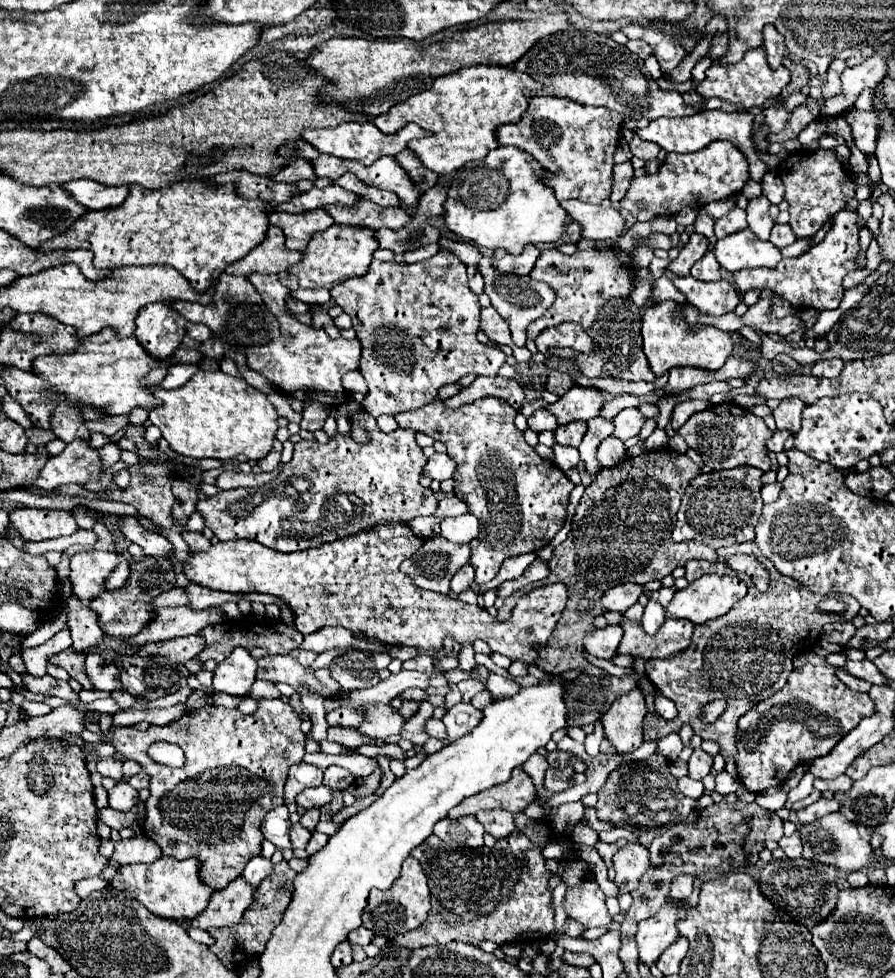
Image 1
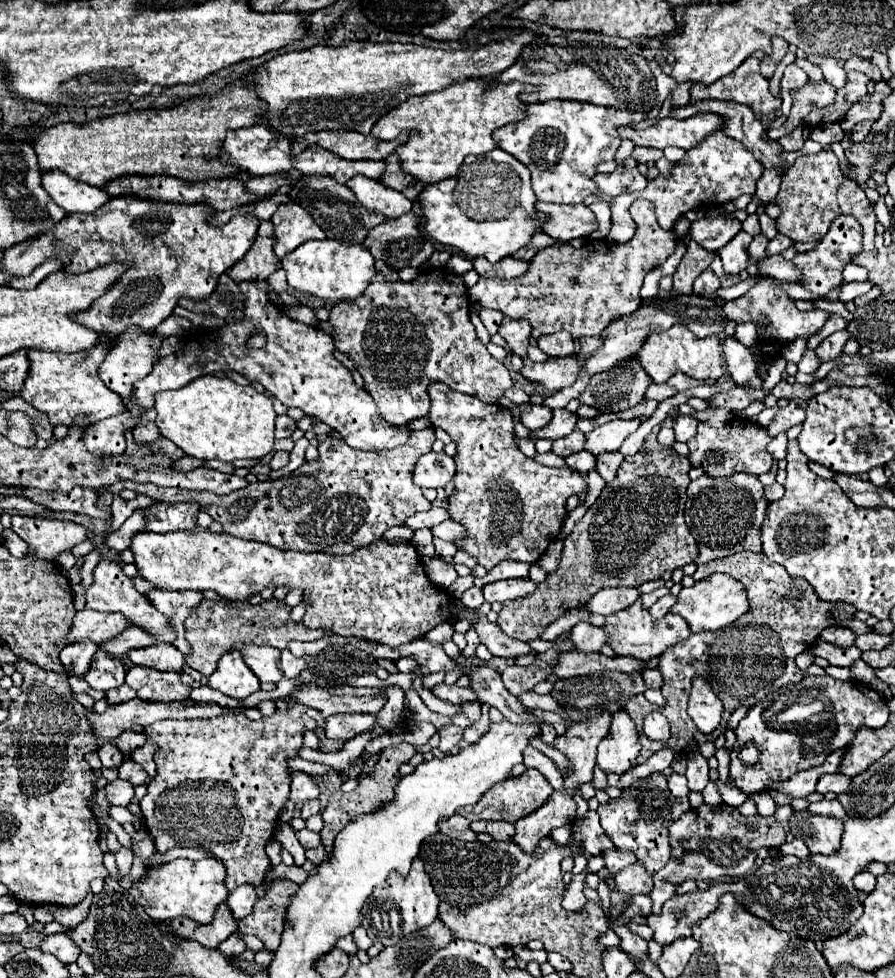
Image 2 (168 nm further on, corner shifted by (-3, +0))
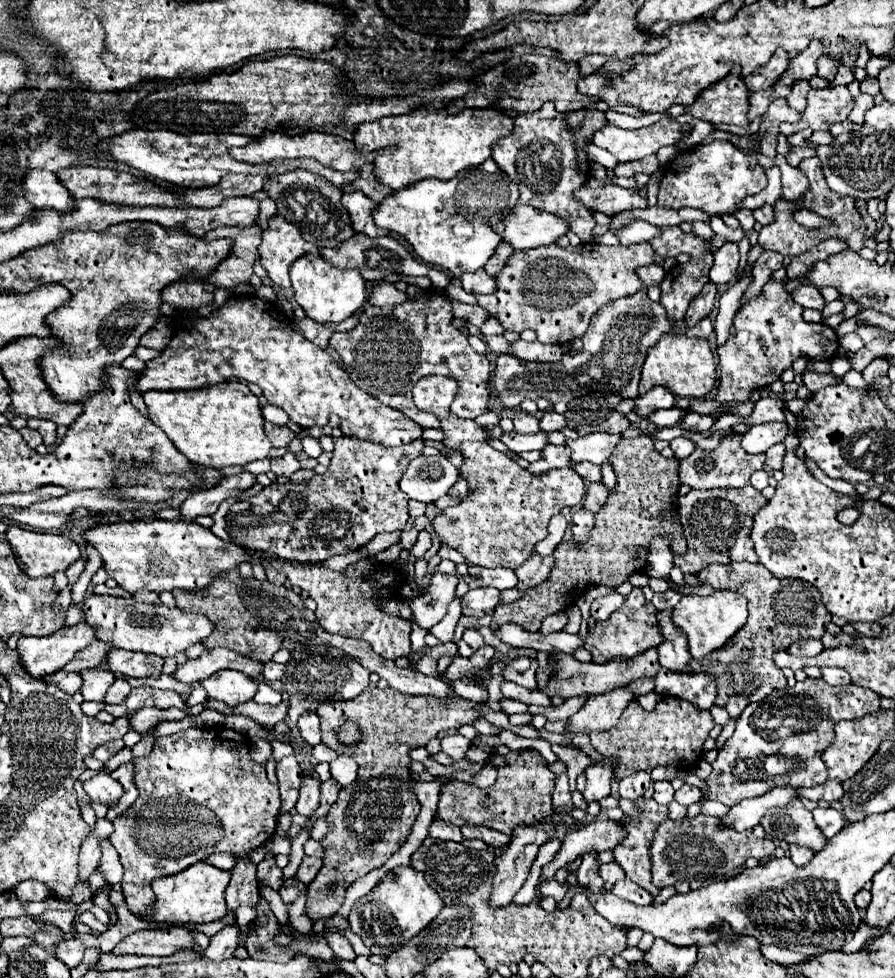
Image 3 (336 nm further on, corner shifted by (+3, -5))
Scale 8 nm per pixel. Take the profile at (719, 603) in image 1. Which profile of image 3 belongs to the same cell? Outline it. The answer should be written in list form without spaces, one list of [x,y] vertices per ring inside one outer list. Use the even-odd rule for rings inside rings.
[[[715,590],[709,596],[687,594],[681,596],[679,604],[671,612],[673,624],[685,632],[689,642],[689,652],[693,658],[703,658],[711,650],[721,648],[747,620],[747,600],[731,590]]]

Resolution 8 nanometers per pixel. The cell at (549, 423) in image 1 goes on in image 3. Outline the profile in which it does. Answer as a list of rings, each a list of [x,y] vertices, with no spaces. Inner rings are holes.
[[[517,410],[513,414],[513,424],[515,424],[515,432],[521,434],[531,434],[531,432],[539,432],[539,418],[531,416],[523,410]]]

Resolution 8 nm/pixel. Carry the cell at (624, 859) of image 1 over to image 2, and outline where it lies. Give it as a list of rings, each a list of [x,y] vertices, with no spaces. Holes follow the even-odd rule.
[[[641,863],[629,865],[615,875],[617,889],[627,895],[649,895],[653,889],[653,877],[641,867]]]

